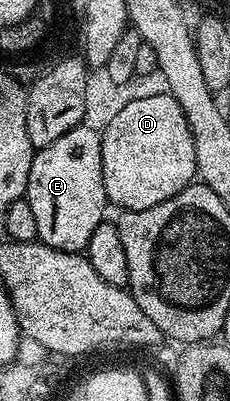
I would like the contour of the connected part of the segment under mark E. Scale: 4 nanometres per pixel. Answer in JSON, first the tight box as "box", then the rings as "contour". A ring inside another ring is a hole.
{"box":[24,122,107,253],"contour":[[[82,122],[67,130],[63,138],[36,149],[24,199],[29,201],[31,214],[35,214],[40,243],[60,252],[84,253],[97,227],[107,220],[101,132]]]}

